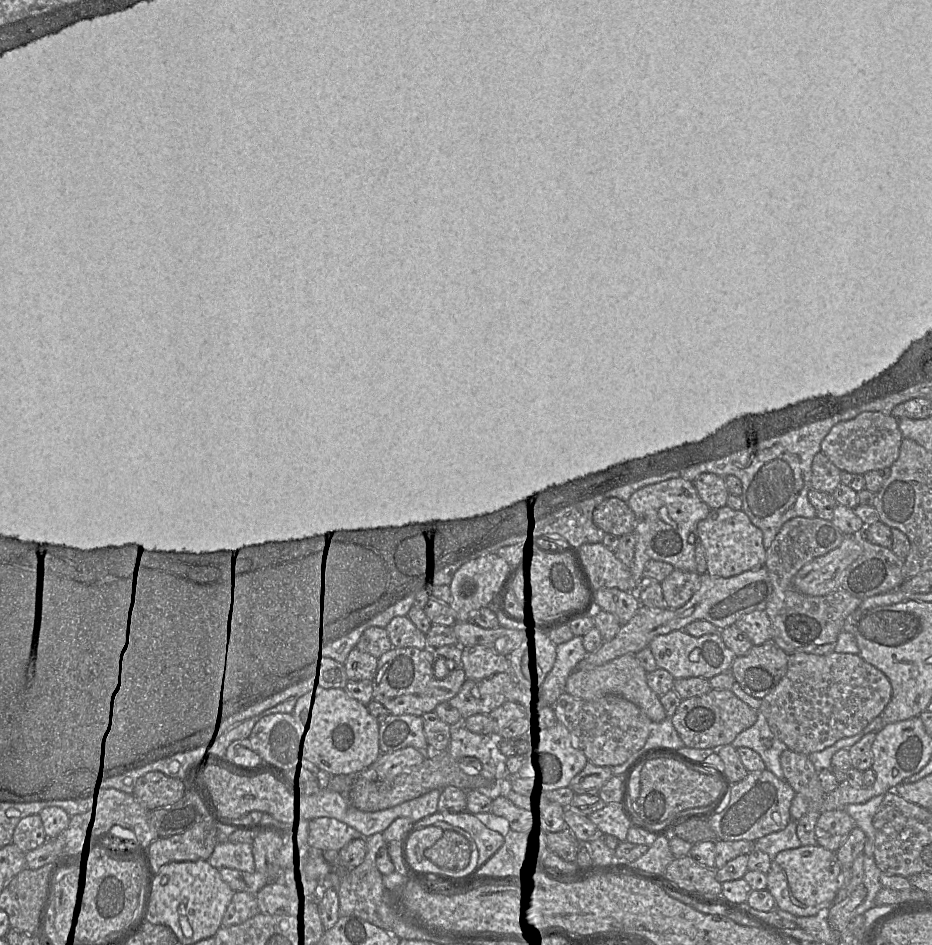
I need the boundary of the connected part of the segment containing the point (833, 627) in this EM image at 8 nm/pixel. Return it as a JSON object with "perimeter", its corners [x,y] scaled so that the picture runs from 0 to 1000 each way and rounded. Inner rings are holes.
{"perimeter":[[[853,547],[838,558],[822,581],[820,600],[824,603],[829,626],[820,647],[828,660],[827,679],[845,692],[893,691],[908,654],[925,638],[924,634],[903,623],[885,631],[867,631],[856,626],[851,620],[852,610],[863,598],[898,580],[906,568],[907,566],[892,551],[878,547]]]}

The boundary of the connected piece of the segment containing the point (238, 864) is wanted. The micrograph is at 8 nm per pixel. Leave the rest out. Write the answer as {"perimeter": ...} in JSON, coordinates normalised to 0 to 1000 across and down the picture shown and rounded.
{"perimeter":[[[236,889],[222,912],[232,920],[249,919],[263,923],[274,922],[270,894],[264,892]]]}

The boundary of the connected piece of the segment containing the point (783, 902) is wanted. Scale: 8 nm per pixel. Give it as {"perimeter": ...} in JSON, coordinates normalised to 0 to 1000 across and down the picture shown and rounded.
{"perimeter":[[[880,894],[858,895],[852,898],[837,901],[828,910],[823,928],[823,941],[829,948],[834,962],[849,966],[854,969],[872,969],[879,964],[887,964],[901,941],[902,915],[898,910],[896,902]]]}

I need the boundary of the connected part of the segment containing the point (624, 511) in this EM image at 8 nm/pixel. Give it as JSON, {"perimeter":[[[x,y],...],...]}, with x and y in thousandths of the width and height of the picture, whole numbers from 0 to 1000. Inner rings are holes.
{"perimeter":[[[656,526],[644,532],[636,542],[637,554],[648,564],[666,568],[679,564],[682,547],[673,531]]]}

